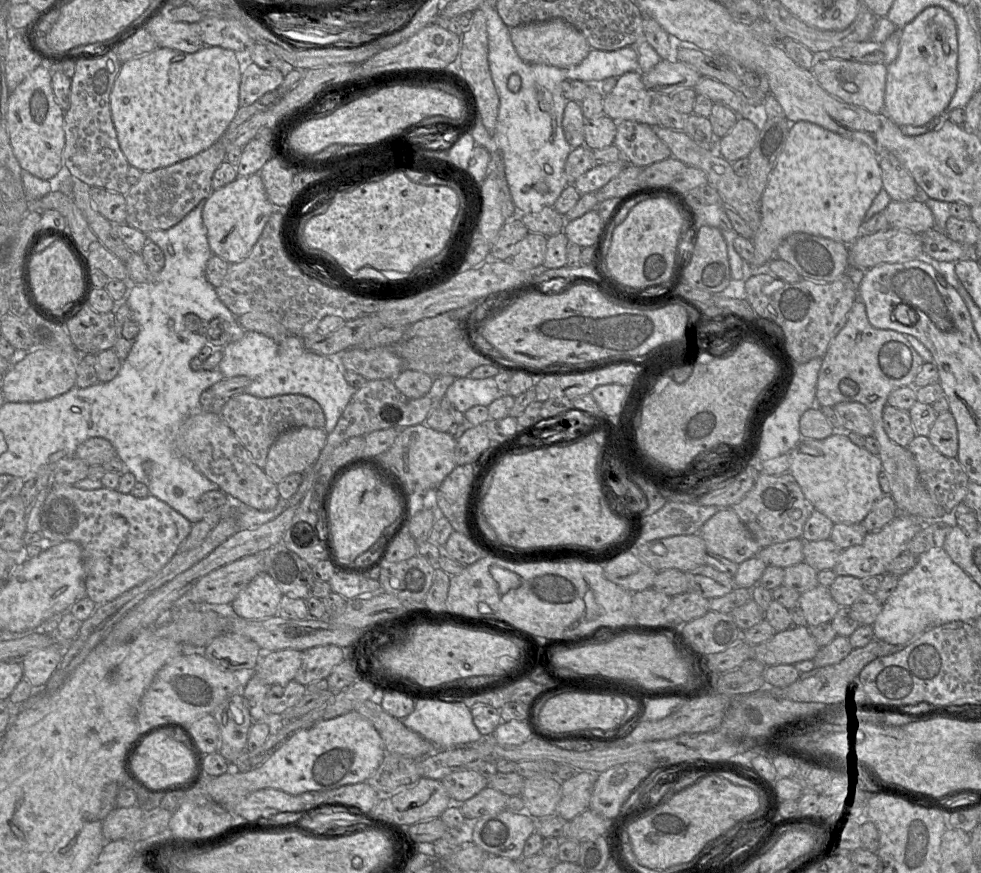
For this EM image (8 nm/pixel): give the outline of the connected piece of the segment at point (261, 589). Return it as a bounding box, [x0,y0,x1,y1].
[231,571,282,620]

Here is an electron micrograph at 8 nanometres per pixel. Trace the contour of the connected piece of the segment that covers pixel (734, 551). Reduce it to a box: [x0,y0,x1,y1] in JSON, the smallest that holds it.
[698,508,761,564]

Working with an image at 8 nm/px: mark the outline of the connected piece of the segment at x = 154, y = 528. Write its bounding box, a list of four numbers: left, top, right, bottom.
[40,484,192,605]

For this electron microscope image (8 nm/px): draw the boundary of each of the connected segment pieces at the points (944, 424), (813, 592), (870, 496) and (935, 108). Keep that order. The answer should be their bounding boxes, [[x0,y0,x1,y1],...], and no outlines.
[[927,411,958,458],[798,584,840,627],[788,434,884,524],[883,6,958,126]]

